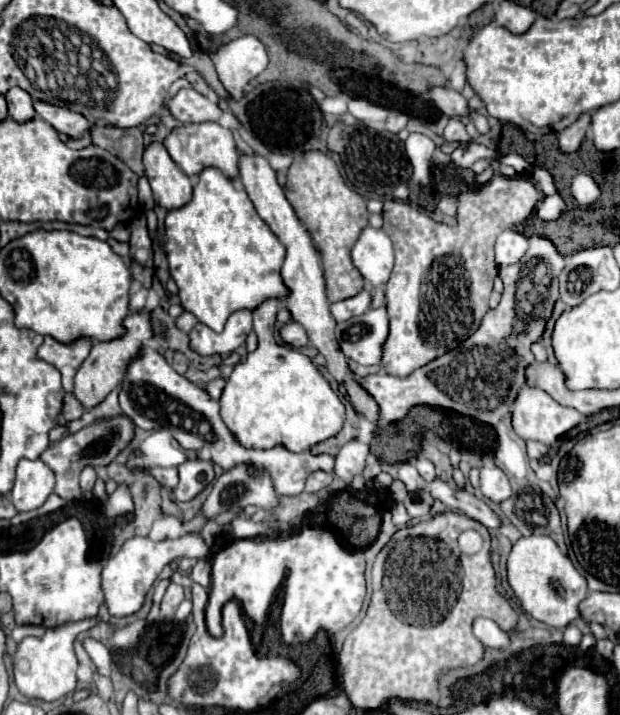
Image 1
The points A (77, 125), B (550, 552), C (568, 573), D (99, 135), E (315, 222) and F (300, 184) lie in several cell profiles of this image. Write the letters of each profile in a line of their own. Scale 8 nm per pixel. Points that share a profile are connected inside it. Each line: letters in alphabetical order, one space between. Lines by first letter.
A
B C
D
E F

